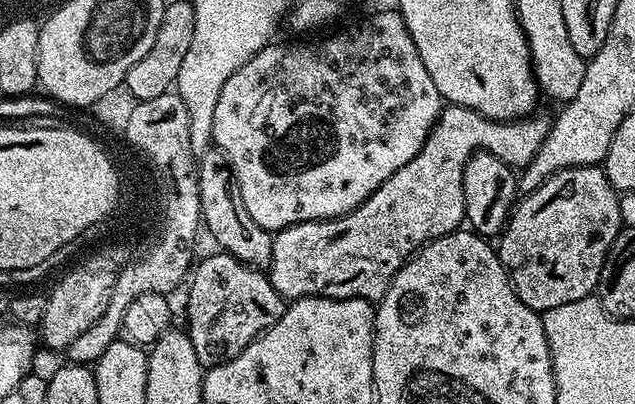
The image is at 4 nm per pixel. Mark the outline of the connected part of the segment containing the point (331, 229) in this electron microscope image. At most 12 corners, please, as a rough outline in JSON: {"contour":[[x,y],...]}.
{"contour":[[448,104],[421,151],[352,213],[272,236],[284,299],[378,303],[464,224],[477,151],[522,167],[539,116]]}

